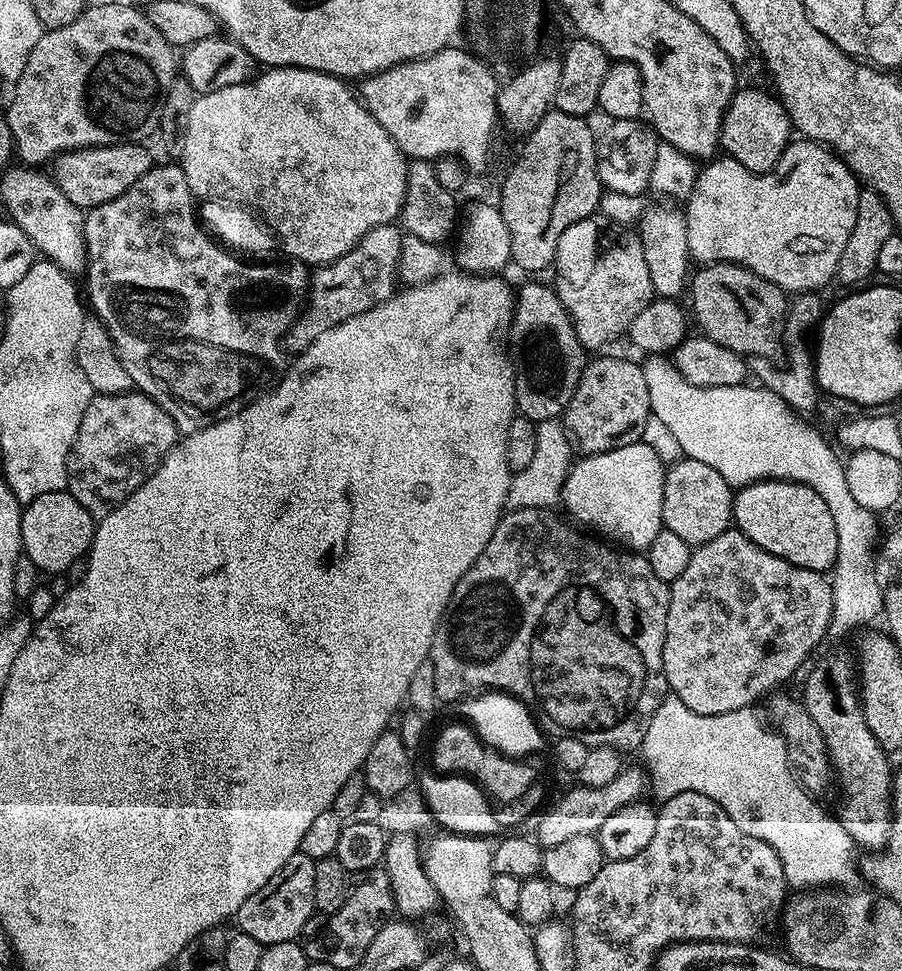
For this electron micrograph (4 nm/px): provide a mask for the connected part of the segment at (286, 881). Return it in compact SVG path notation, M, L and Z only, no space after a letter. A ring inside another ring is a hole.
M300 851L294 853L286 862L286 866L282 866L282 870L278 870L278 874L274 874L274 878L266 882L266 886L262 886L262 890L250 894L250 898L242 902L234 917L235 927L250 934L250 938L258 938L258 942L265 946L297 939L301 935L299 932L303 933L309 927L308 919L316 912L315 865L316 861L311 860L306 854Z

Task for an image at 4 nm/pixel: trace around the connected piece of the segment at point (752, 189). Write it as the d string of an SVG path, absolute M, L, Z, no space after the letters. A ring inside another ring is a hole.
M796 138L789 143L788 149L778 158L775 168L770 172L751 172L742 166L742 162L731 158L713 159L699 169L696 184L686 201L686 215L688 217L688 254L693 261L701 265L706 264L740 264L749 268L754 274L766 278L770 283L778 285L785 294L815 293L828 283L833 283L836 271L842 258L842 250L846 250L846 241L850 239L850 230L854 230L854 222L858 219L858 198L862 191L861 181L848 169L847 164L832 151L831 148L818 144L807 138Z

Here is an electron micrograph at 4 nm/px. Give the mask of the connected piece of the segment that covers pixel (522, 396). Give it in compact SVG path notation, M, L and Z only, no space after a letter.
M524 284L514 296L512 310L512 327L510 329L510 344L516 347L514 352L514 367L516 370L516 406L519 415L527 420L539 422L563 417L568 408L570 398L574 398L574 390L584 373L586 349L584 343L572 325L572 319L562 306L555 287L544 284Z

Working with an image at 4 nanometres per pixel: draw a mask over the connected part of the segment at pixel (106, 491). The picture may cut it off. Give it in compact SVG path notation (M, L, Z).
M136 390L119 393L115 396L103 394L93 395L90 406L86 406L86 414L82 414L82 426L78 426L78 434L72 443L72 453L68 456L68 486L67 491L78 501L93 518L106 516L128 499L128 495L161 462L171 448L178 443L176 423L150 397Z

